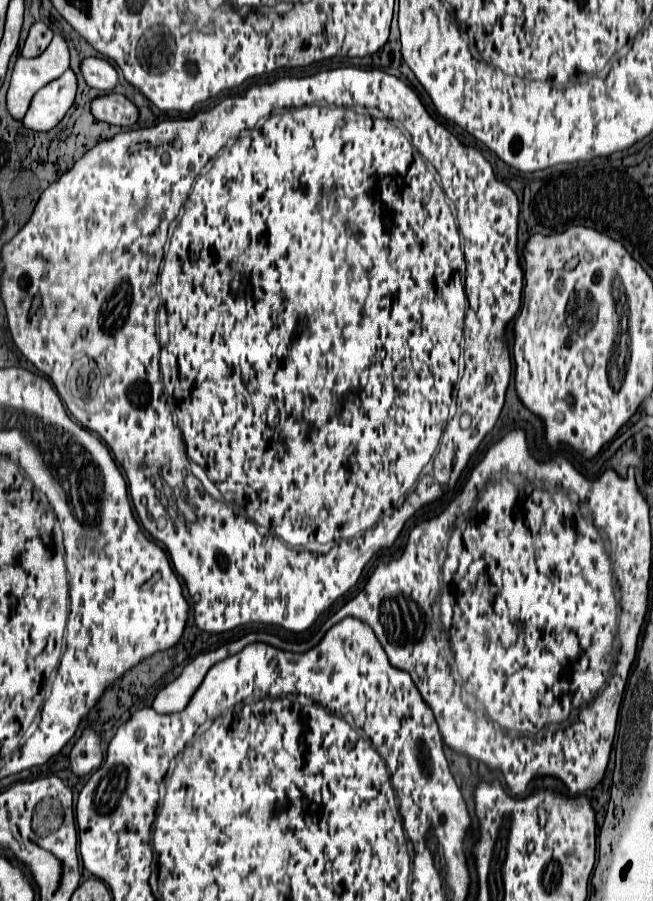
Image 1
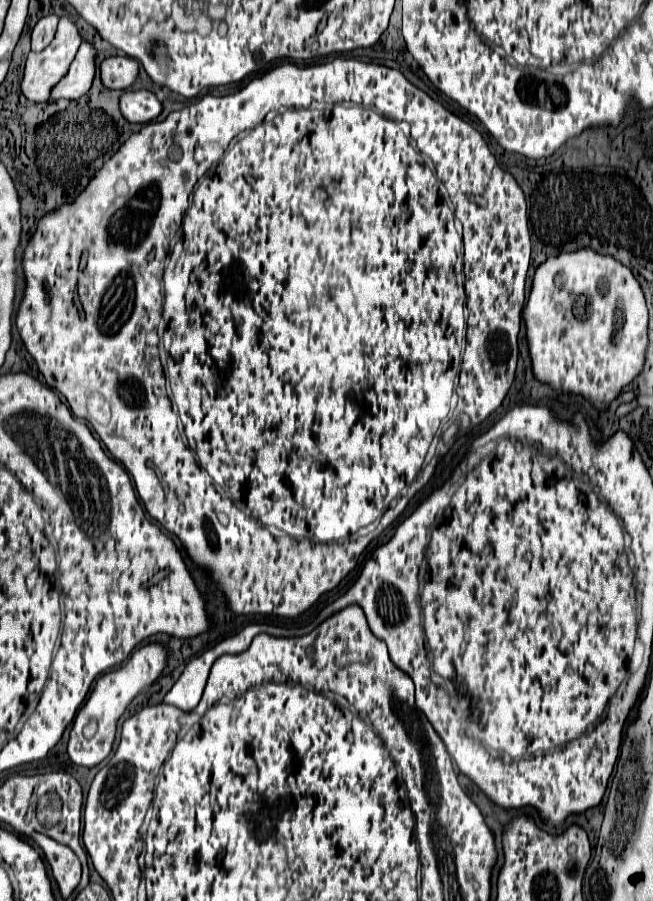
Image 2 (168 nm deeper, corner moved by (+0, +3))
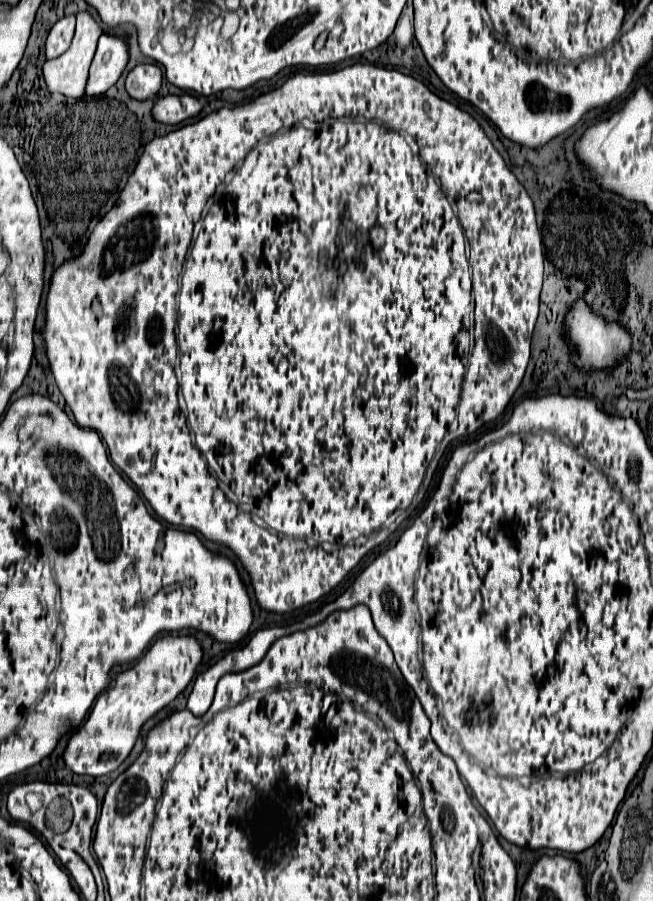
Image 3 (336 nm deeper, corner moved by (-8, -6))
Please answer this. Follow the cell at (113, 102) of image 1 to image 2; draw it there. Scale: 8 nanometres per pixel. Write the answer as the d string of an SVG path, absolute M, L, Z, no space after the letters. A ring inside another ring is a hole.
M148 90L124 92L120 96L120 112L124 114L124 118L128 118L128 122L142 124L154 120L162 112L162 104Z

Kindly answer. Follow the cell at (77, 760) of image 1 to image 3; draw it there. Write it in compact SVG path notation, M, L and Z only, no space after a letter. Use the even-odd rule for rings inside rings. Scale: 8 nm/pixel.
M164 635L156 639L136 665L118 673L110 687L98 695L88 719L68 739L62 753L66 767L78 775L92 777L116 771L130 755L142 725L174 701L194 679L202 655L202 645L194 635Z

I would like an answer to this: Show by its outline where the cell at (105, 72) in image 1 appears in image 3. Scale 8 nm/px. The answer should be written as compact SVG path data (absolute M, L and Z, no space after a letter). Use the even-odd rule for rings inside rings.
M152 63L136 65L126 77L126 91L134 99L150 99L162 87L162 69Z

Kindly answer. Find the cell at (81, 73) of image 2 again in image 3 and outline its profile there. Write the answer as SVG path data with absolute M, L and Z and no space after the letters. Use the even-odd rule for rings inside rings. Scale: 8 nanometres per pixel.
M102 35L94 55L86 95L106 93L128 65L128 39L118 35Z

